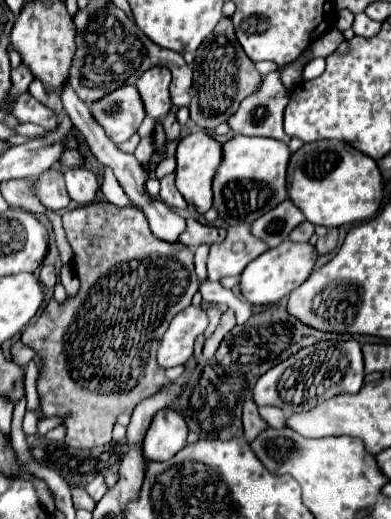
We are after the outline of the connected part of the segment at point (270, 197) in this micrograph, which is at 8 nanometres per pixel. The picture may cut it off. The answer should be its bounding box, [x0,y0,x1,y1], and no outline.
[213,136,291,226]

